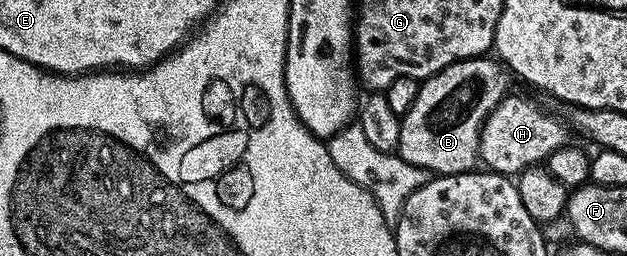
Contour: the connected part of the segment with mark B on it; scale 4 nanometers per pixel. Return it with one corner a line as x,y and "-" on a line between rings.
483,55
457,61
444,67
444,71
425,78
420,84
416,99
408,107
408,111
401,116
402,126
400,127
400,143
396,150
397,156
416,167
425,169
430,175
471,172
480,161
478,155
480,131
491,111
508,95
506,77
508,78
508,70
501,60
490,55

